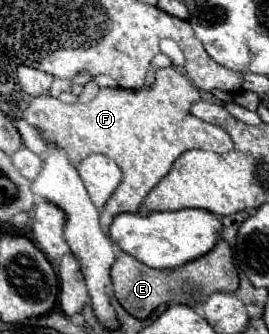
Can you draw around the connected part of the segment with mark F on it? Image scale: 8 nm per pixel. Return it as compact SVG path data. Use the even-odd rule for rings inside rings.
M162 67L162 69L156 69L152 87L100 89L98 95L90 103L74 103L74 105L64 105L56 97L40 95L40 97L34 97L30 101L30 105L26 107L22 117L32 127L36 127L40 131L40 135L48 143L54 143L54 145L62 147L68 153L68 159L70 159L70 163L74 167L78 167L84 161L84 157L88 157L92 153L110 155L118 163L118 167L124 173L122 183L120 183L118 191L110 197L110 201L104 205L102 215L100 215L102 231L108 235L108 229L110 229L110 223L114 221L114 217L118 213L138 213L138 207L144 201L144 197L170 171L172 163L184 151L188 151L188 149L206 149L206 151L214 151L214 153L226 153L226 151L232 149L232 139L220 125L202 121L202 119L198 119L198 117L194 117L190 113L192 105L198 99L200 99L200 91L194 87L194 83L190 83L190 79L182 71L178 71L176 67Z

